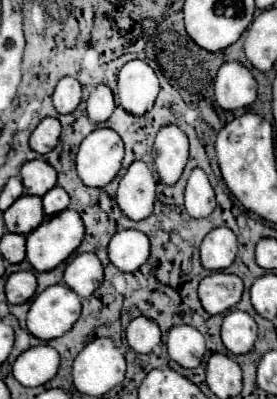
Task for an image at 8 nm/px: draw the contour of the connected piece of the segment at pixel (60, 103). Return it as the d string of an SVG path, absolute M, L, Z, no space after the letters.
M64 76L56 90L54 90L54 108L60 112L60 114L70 114L76 110L76 106L80 104L82 100L82 90L80 90L80 82L72 76Z

